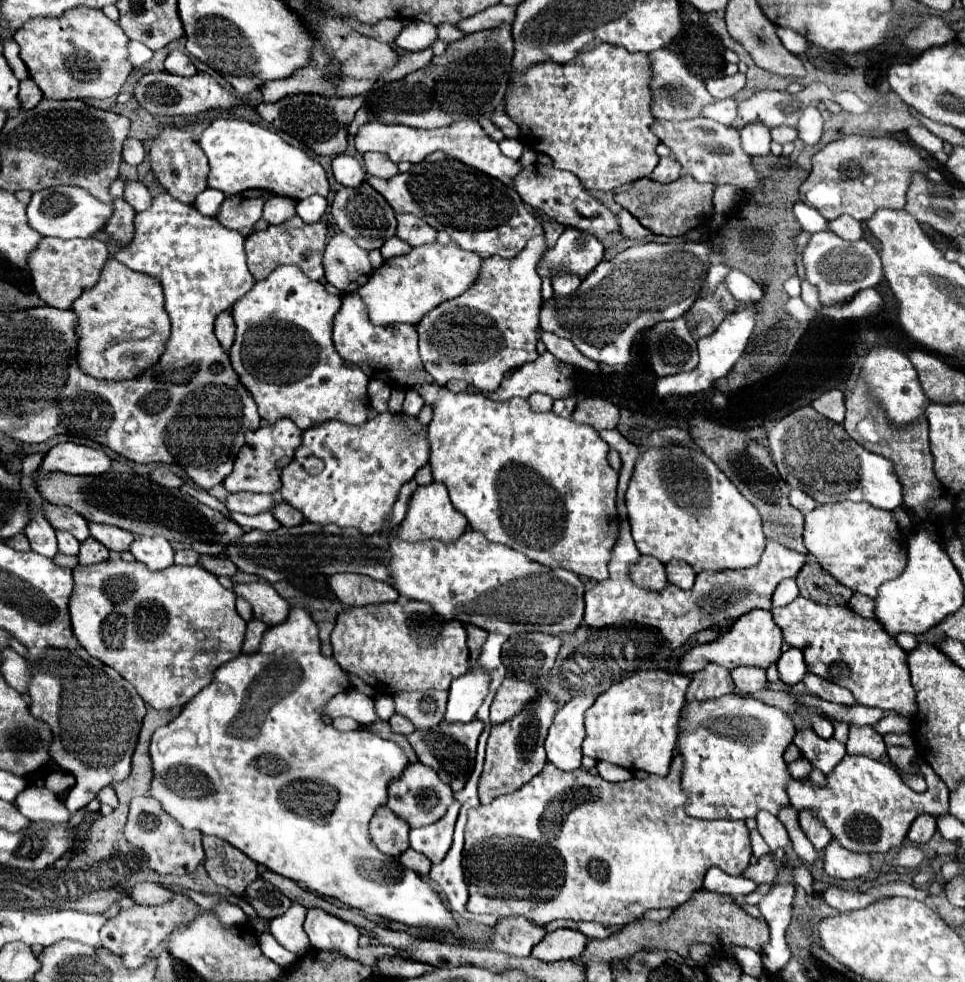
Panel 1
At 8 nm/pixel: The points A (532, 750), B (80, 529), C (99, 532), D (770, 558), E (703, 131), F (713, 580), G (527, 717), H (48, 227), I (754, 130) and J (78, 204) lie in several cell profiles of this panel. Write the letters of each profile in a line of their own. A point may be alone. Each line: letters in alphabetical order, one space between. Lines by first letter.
A G
B
C
D F
E
H J
I

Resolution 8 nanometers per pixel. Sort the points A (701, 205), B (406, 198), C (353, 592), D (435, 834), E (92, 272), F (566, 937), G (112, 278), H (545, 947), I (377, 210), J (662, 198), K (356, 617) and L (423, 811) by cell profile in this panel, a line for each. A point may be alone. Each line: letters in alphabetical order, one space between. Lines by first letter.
A J
B
C
D
E
F H
G
I
K
L

